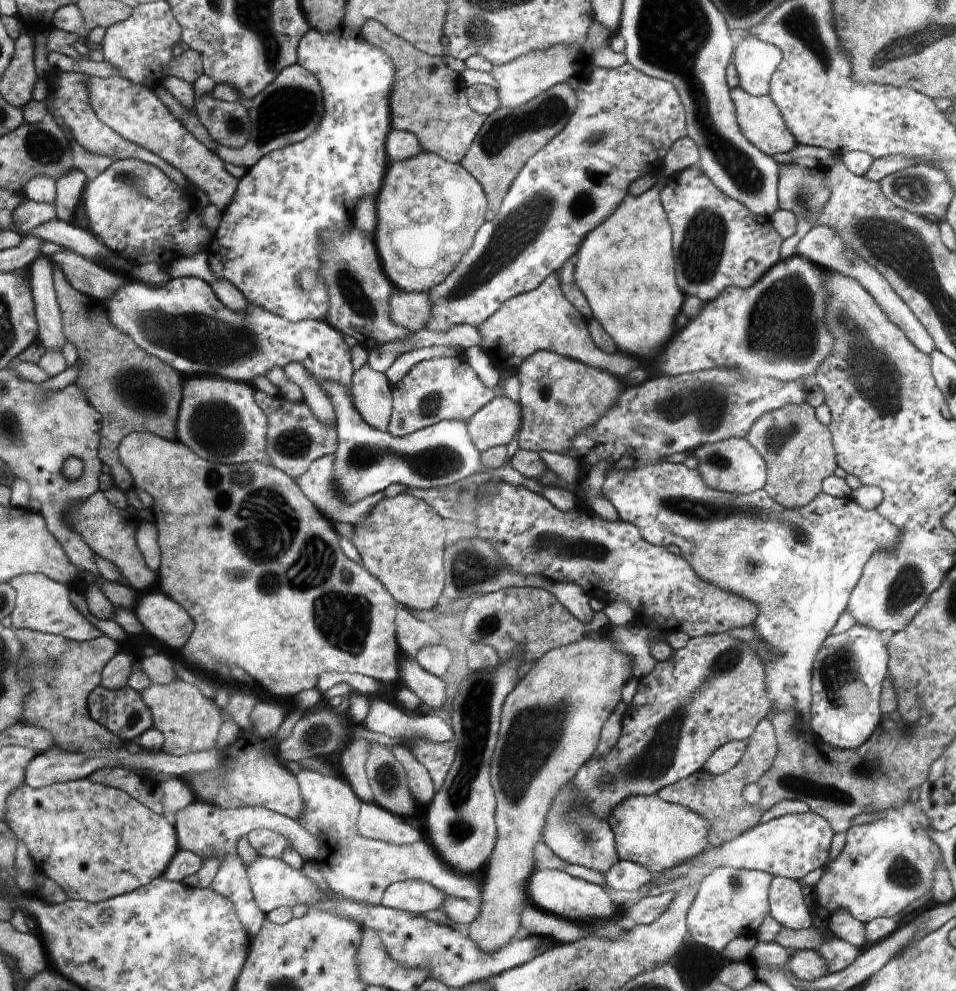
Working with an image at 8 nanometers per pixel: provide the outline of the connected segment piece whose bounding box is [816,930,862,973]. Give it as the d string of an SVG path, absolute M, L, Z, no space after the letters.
M823 930L829 938L817 948L816 952L828 963L830 973L840 972L850 966L862 949L856 948L853 944L840 940L828 930Z

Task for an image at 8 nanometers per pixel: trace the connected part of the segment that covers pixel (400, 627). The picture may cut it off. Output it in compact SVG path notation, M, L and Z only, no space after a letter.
M398 607L397 636L402 653L416 658L417 652L426 645L439 645L440 635L424 621L412 616L405 608Z

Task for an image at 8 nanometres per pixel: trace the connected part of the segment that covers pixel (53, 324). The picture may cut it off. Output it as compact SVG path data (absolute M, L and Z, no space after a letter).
M44 254L29 269L37 306L39 336L46 351L63 350L69 341L55 287L55 268L50 256Z

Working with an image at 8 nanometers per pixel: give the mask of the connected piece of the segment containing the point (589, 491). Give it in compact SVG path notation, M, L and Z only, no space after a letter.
M599 463L594 467L586 469L586 478L577 490L577 500L583 505L588 506L598 516L607 521L620 520L618 511L614 505L606 498L602 490L604 484L607 465Z

